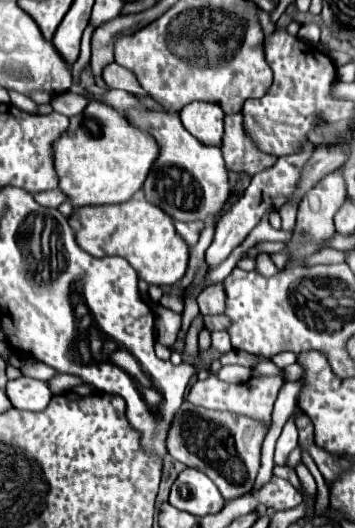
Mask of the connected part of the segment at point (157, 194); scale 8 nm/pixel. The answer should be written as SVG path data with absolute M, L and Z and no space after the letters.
M126 111L132 125L138 125L152 133L152 137L160 145L160 157L154 163L150 177L144 181L146 199L160 209L164 209L176 221L202 221L204 231L200 235L198 245L190 251L190 269L186 277L180 281L180 287L186 289L194 273L204 259L204 251L210 247L214 239L216 219L224 207L224 203L232 197L232 185L228 181L228 171L224 165L224 157L220 147L208 147L200 143L192 133L186 131L178 113L158 113L158 111Z

